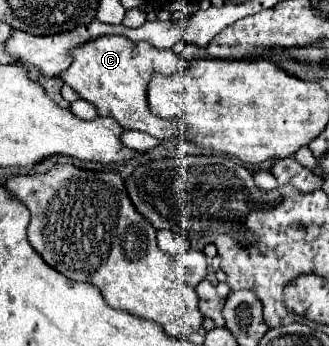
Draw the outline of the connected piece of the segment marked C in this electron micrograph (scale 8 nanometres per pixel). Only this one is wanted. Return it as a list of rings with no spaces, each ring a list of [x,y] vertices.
[[[98,37],[74,51],[74,61],[60,77],[68,83],[82,99],[92,103],[102,117],[116,119],[122,127],[150,133],[158,139],[174,139],[188,131],[186,119],[162,119],[148,107],[146,87],[152,73],[180,75],[186,71],[188,61],[174,53],[174,49],[154,49],[148,43],[130,43],[124,37]]]

